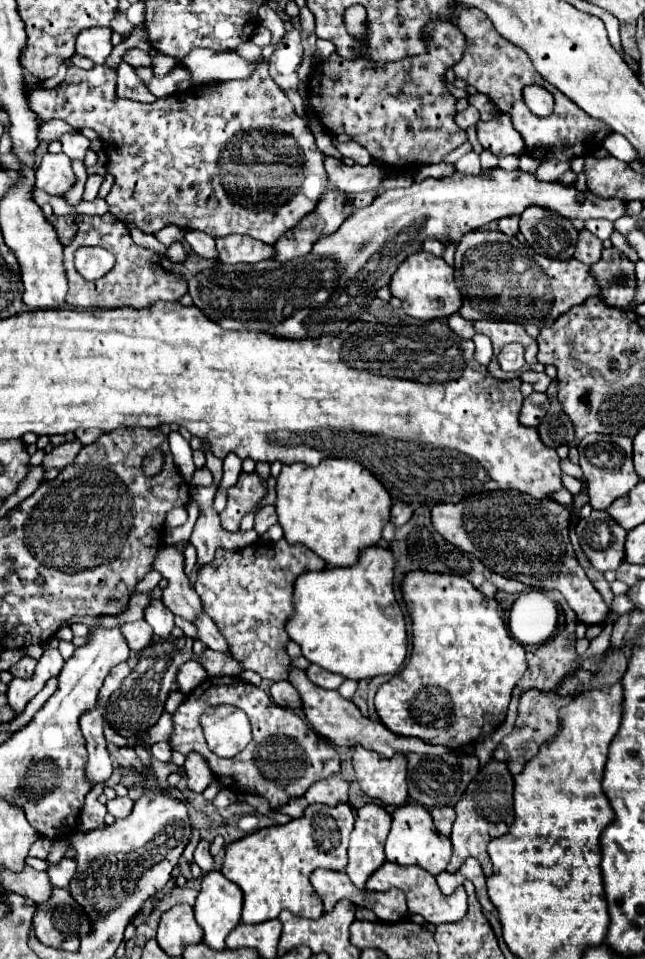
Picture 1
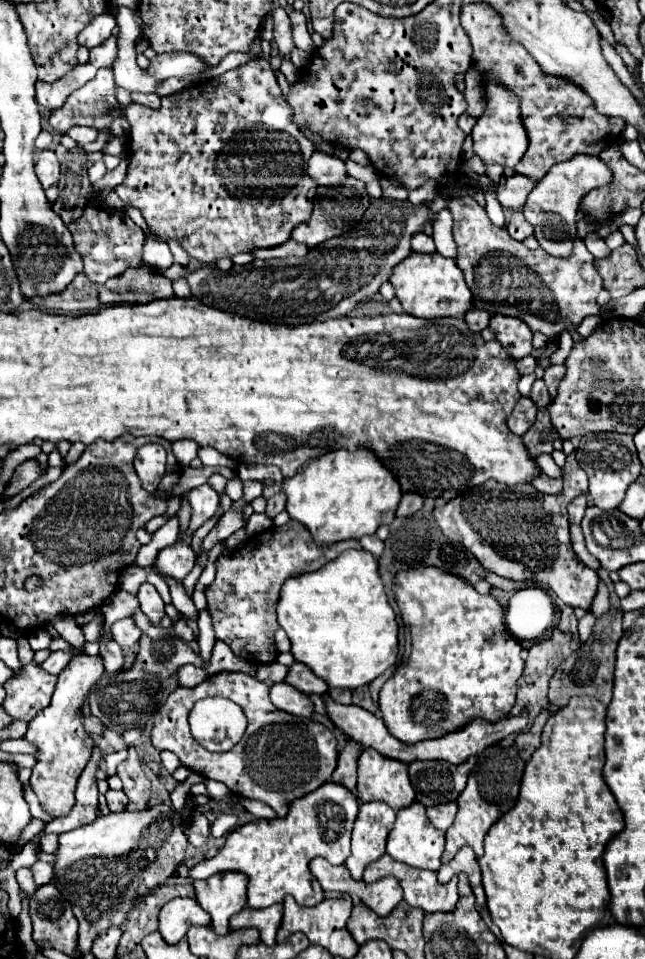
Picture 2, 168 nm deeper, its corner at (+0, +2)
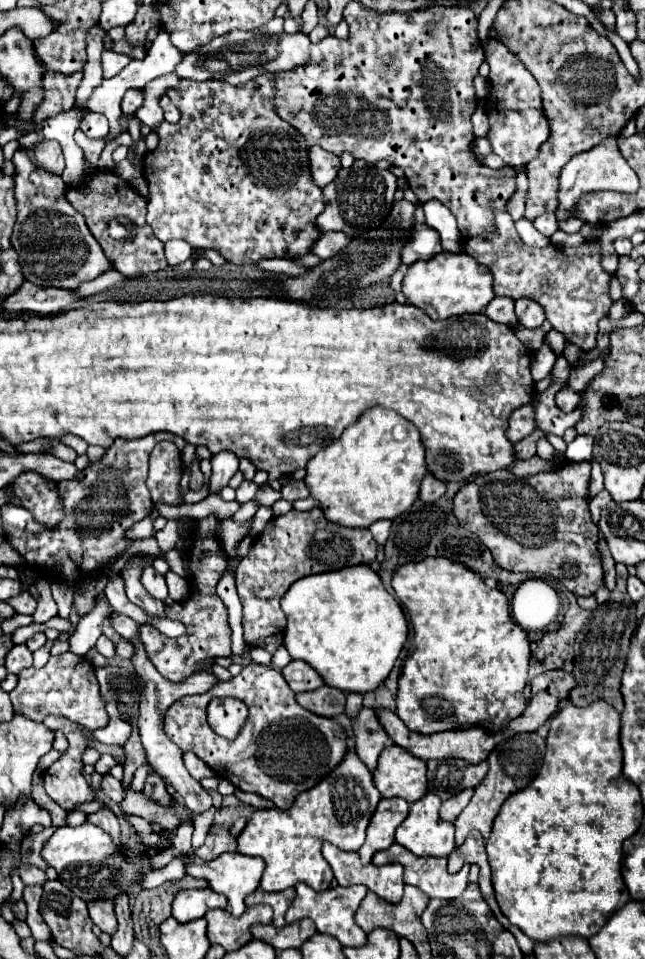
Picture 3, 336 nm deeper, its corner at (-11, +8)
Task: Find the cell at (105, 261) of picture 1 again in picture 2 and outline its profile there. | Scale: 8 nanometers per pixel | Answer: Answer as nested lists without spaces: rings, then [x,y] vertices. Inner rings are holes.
[[[85,210],[81,218],[69,224],[69,230],[73,234],[77,250],[83,256],[85,274],[95,284],[105,284],[109,278],[123,274],[129,266],[139,266],[143,262],[141,254],[147,236],[127,214],[107,210]]]

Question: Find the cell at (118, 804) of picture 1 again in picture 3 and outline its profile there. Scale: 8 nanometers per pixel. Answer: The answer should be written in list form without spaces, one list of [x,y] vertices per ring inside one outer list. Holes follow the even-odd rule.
[[[110,774],[104,776],[104,780],[102,780],[102,788],[104,788],[106,796],[108,796],[110,800],[114,800],[116,804],[120,804],[120,802],[124,800],[124,786],[122,786],[122,782],[118,782],[118,780],[112,778]]]

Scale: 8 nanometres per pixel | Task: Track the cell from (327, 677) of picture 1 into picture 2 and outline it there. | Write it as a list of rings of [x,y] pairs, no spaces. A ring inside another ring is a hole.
[[[297,662],[291,664],[285,682],[303,694],[325,694],[327,692],[327,684],[319,676],[313,676],[313,672],[305,668],[305,664],[297,664]]]

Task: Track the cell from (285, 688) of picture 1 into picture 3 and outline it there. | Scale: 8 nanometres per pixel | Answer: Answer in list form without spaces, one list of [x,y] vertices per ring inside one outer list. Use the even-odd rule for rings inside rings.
[[[322,686],[322,688],[310,690],[310,692],[296,694],[296,702],[318,716],[334,718],[344,712],[346,694],[340,690],[332,690],[332,686]]]

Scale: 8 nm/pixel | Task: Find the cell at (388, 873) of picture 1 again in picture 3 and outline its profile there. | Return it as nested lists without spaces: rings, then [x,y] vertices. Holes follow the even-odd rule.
[[[392,844],[390,848],[376,852],[372,858],[374,866],[384,866],[390,862],[402,864],[404,882],[420,888],[430,898],[460,898],[468,884],[468,866],[464,866],[458,874],[448,874],[444,858],[420,858],[400,844]]]

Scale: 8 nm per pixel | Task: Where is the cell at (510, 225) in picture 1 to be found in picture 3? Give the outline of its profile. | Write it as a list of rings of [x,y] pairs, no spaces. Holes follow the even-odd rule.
[[[542,214],[542,216],[536,216],[536,218],[532,220],[532,224],[534,224],[534,228],[536,228],[538,232],[542,232],[544,236],[552,236],[552,234],[558,230],[558,224],[556,224],[554,214]]]

